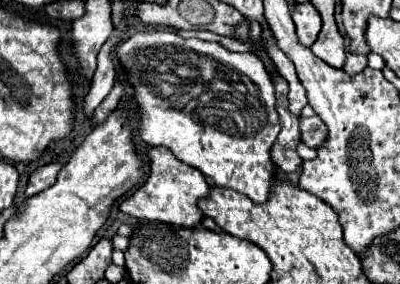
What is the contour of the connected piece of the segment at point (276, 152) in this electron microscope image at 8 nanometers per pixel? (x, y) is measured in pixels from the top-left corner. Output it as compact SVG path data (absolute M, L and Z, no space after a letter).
M273 76L275 82L275 92L277 92L277 112L279 112L279 122L281 122L281 132L275 140L275 146L271 150L271 158L275 166L279 166L283 172L295 172L303 160L297 156L297 144L301 142L299 134L299 118L289 112L289 102L287 102L287 92L289 86L283 76Z

